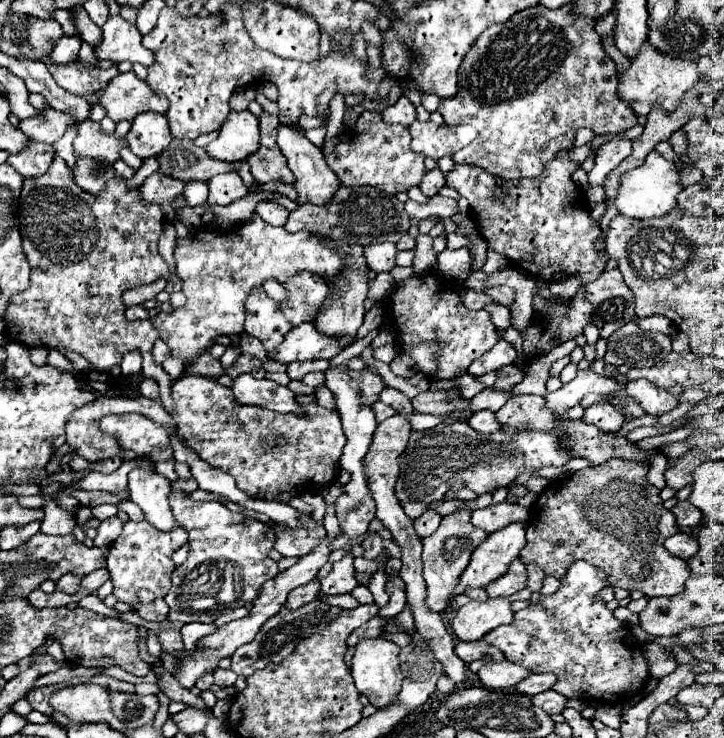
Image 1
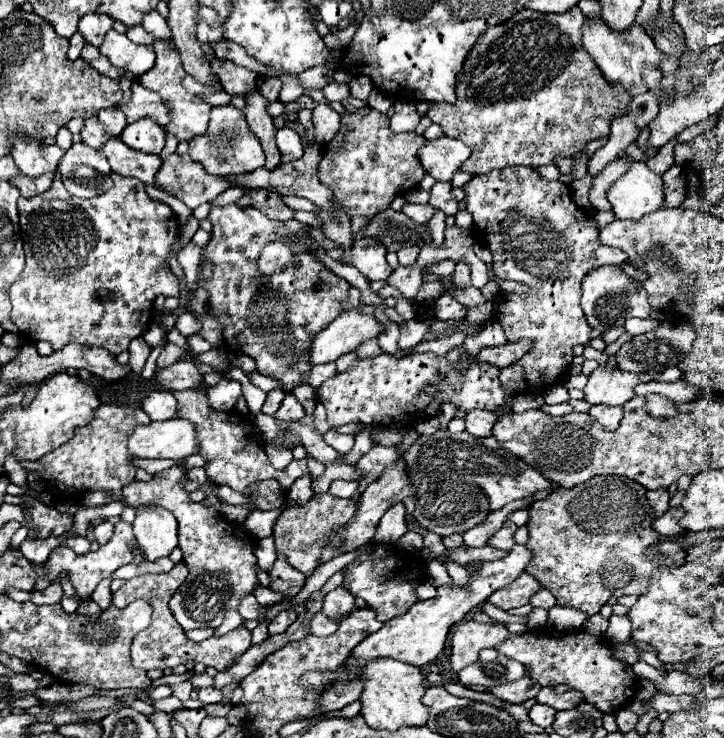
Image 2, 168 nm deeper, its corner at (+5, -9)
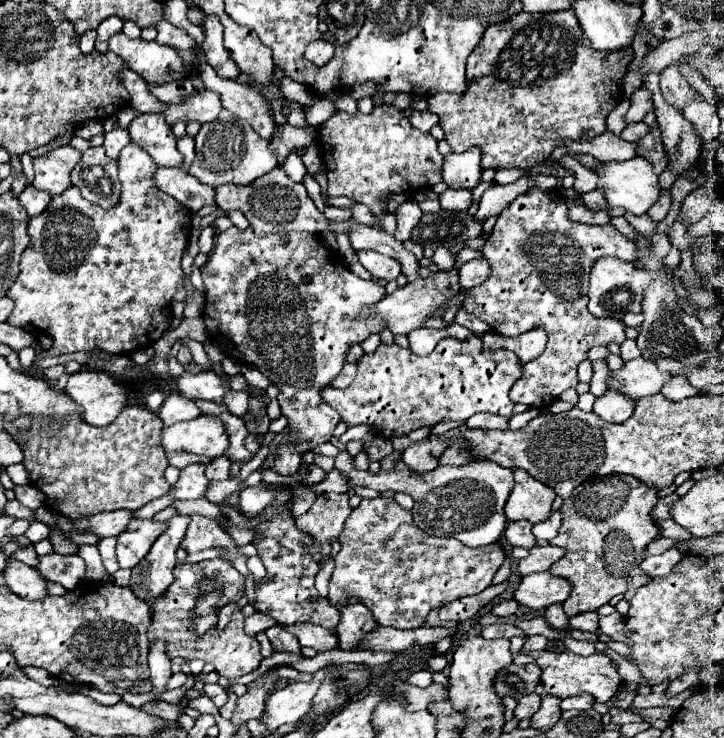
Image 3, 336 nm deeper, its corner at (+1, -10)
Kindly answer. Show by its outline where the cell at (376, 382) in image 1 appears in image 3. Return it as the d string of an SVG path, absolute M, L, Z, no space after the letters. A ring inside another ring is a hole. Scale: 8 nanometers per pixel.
M446 337L430 355L414 355L410 349L402 349L396 343L384 345L364 355L358 361L358 373L352 385L346 389L324 387L322 399L340 415L348 427L366 423L376 427L384 437L408 435L420 427L434 427L446 419L470 419L474 413L494 413L510 421L511 430L525 427L543 409L529 408L514 415L508 393L512 383L520 377L522 365L510 351L486 351L480 347L480 337L468 337L464 341Z

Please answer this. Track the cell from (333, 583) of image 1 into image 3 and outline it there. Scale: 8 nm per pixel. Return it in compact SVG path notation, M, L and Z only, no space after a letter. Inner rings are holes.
M362 603L344 605L338 611L340 611L340 621L336 625L336 635L340 639L340 649L350 651L358 645L362 635L376 625L376 621L372 617L372 611Z

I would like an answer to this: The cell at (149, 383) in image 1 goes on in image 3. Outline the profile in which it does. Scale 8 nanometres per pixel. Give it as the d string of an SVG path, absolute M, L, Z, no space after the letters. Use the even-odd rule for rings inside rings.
M174 393L164 401L158 415L164 421L164 425L172 425L178 421L190 421L190 419L198 417L200 409L196 407L196 403L192 399L186 399L180 393Z

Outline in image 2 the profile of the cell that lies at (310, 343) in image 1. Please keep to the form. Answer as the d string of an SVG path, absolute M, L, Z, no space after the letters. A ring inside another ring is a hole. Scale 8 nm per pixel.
M352 308L348 314L340 314L322 332L316 334L310 350L312 364L336 362L338 356L354 352L364 340L376 338L384 332L384 326L372 316Z

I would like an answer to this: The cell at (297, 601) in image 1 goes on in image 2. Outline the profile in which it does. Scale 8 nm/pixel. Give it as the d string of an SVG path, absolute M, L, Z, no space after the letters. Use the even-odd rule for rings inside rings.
M282 610L270 624L268 624L268 634L274 636L274 634L282 634L286 632L286 628L296 620L296 614L294 610Z

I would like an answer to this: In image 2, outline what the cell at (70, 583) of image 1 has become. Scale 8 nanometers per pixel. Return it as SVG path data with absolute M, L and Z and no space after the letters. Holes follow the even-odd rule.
M54 582L54 584L50 584L48 588L44 588L42 592L32 590L32 592L30 592L30 602L32 602L32 604L38 604L38 606L42 606L42 604L58 604L62 596L64 596L64 592L62 592L60 584Z

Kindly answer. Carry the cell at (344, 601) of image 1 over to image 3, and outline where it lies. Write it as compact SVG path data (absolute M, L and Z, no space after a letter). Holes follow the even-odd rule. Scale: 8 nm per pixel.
M248 557L248 569L250 569L252 577L254 577L254 583L258 583L266 575L266 569L258 557Z

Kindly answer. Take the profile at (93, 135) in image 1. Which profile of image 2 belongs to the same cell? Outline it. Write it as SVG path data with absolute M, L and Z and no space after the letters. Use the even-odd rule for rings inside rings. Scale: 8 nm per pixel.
M120 138L106 142L104 154L112 166L112 172L122 174L122 176L132 176L142 180L144 184L158 188L156 186L156 172L162 166L162 158L156 154L144 154L128 148Z

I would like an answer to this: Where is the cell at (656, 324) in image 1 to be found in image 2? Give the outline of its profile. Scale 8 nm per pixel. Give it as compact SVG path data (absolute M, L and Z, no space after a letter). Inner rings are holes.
M628 318L628 322L624 326L626 326L626 332L636 336L636 334L644 334L644 332L656 328L658 324L656 324L656 320L650 320L650 318L646 318L646 320L642 320L642 318Z

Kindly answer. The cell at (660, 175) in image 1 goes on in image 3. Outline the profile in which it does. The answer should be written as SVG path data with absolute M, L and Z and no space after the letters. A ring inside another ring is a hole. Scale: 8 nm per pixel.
M634 157L628 161L612 161L612 163L604 163L598 169L598 177L600 183L598 187L602 187L606 191L606 201L608 207L622 207L634 215L644 215L648 213L648 209L658 201L660 197L660 183L658 183L658 175L654 173L652 165L644 159L644 157Z

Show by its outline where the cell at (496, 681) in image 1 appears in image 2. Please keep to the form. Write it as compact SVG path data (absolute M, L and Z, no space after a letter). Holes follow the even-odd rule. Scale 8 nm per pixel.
M528 676L516 680L516 682L508 682L508 684L500 684L492 688L492 694L496 698L500 698L506 704L524 704L530 698L536 698L540 690L540 684Z

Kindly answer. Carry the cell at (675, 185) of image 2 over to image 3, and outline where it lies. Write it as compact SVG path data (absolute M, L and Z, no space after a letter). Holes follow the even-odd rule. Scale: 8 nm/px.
M664 189L662 195L660 195L660 199L648 209L648 215L650 215L652 221L660 223L668 215L670 207L672 207L672 195L670 195L670 189Z

